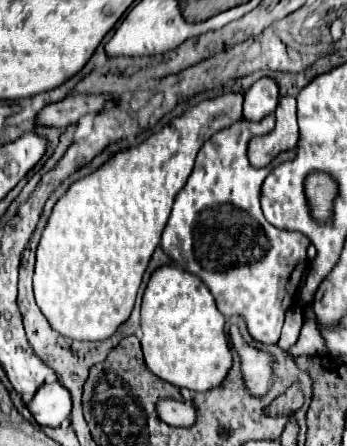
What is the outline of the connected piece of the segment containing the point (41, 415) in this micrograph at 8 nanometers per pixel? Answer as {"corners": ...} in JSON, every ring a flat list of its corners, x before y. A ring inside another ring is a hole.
{"corners":[[58,381,52,385,42,385,36,395,28,401,28,411,42,427,58,427,68,419,72,409,70,393]]}

